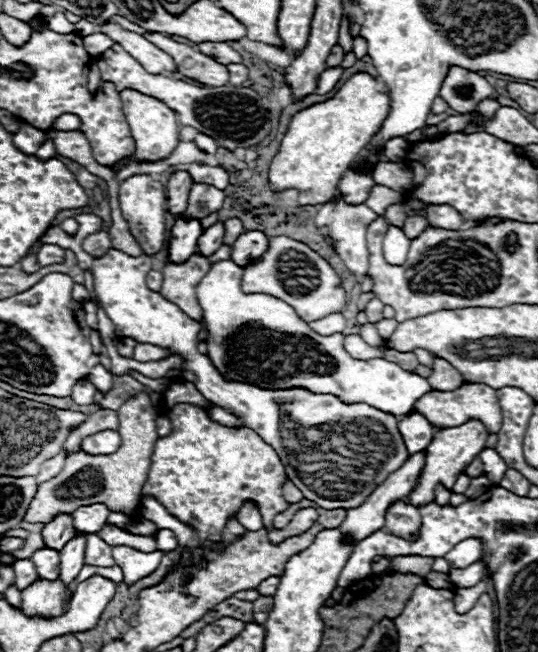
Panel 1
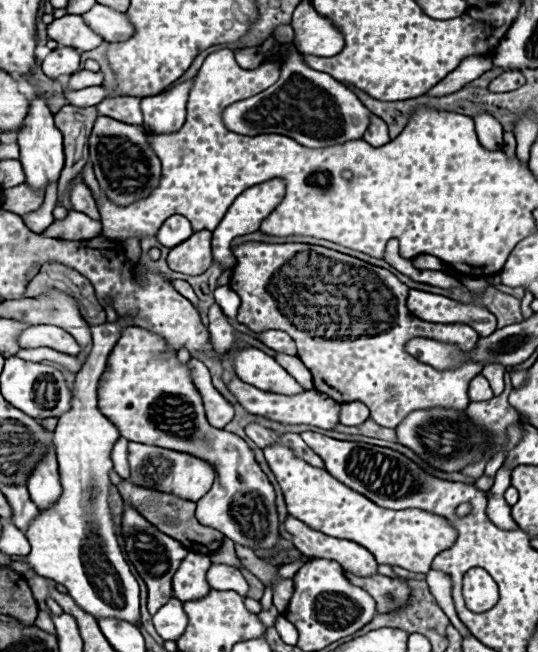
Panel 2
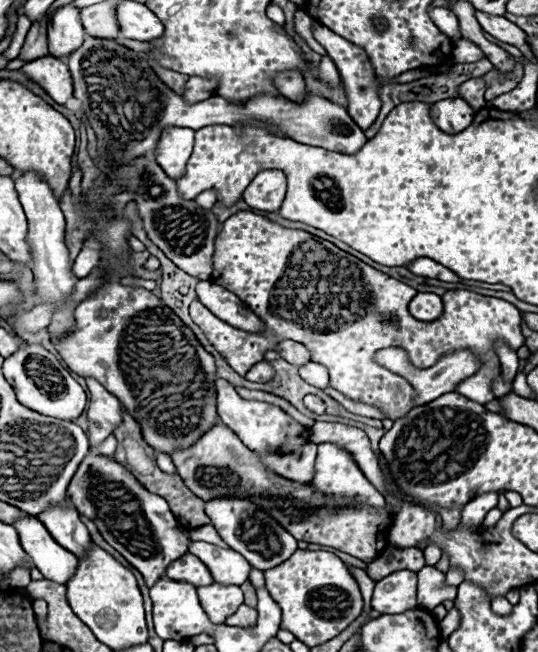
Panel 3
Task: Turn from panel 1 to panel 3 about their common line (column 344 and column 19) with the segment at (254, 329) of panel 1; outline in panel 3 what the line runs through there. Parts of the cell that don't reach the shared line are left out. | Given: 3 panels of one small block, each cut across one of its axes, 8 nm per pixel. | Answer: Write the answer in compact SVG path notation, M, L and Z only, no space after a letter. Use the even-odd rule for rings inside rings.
M26 344L22 350L4 360L2 370L6 380L14 388L18 402L28 406L30 410L60 420L76 420L86 408L88 398L84 388L70 376L70 372L62 366L62 362L42 346Z

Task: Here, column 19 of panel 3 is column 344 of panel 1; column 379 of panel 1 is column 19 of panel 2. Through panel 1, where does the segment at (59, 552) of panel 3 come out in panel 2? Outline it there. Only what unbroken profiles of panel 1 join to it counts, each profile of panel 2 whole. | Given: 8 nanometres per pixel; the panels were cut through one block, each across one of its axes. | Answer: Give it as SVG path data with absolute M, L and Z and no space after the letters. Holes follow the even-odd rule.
M2 484L2 492L4 492L4 496L6 496L6 500L12 508L10 522L18 530L26 532L28 526L32 524L32 520L38 516L38 508L30 500L30 494L28 494L26 486L6 486L6 484Z

